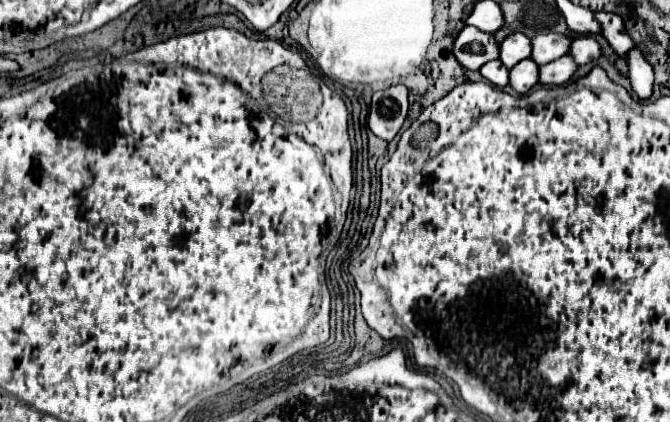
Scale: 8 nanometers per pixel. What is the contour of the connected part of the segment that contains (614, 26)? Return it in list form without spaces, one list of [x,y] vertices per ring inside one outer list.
[[[595,13],[595,19],[599,19],[599,23],[603,23],[601,35],[607,39],[607,43],[613,47],[613,51],[619,57],[625,57],[625,53],[629,49],[633,49],[633,41],[623,27],[621,15],[617,15],[617,13]]]

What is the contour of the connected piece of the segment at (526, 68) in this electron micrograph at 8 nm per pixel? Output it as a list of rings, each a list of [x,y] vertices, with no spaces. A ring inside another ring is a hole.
[[[523,59],[513,69],[509,69],[509,85],[519,95],[533,89],[537,85],[537,77],[539,77],[539,67],[531,59]]]

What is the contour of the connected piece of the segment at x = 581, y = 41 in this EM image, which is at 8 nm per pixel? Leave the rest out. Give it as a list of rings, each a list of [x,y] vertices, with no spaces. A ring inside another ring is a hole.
[[[575,37],[569,45],[569,55],[575,59],[577,65],[585,65],[591,61],[597,61],[601,57],[599,43],[591,37]]]

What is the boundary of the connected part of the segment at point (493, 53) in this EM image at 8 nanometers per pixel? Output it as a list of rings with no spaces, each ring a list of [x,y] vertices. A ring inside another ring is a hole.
[[[463,27],[453,41],[453,55],[465,69],[477,71],[483,63],[499,57],[499,47],[491,33],[475,27]]]

